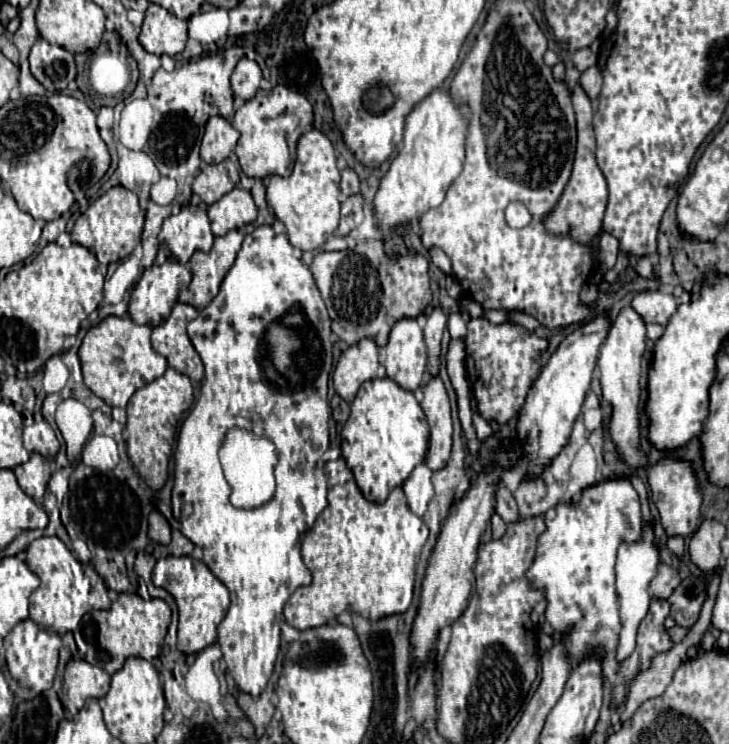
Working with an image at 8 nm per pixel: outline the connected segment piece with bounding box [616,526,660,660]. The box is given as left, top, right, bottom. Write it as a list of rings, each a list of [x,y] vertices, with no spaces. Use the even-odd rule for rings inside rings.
[[[652,526],[644,528],[644,536],[640,542],[636,544],[622,544],[618,548],[618,560],[616,560],[616,590],[618,590],[618,600],[620,600],[620,618],[622,618],[622,632],[620,632],[620,644],[618,644],[618,660],[624,660],[626,656],[632,654],[634,646],[636,646],[636,630],[640,620],[646,616],[648,612],[648,604],[650,604],[650,580],[656,574],[656,566],[660,562],[658,556],[658,548],[654,544],[654,532]]]

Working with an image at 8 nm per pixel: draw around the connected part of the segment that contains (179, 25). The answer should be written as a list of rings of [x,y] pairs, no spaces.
[[[150,4],[140,32],[140,44],[156,56],[176,56],[186,48],[188,24],[158,4]]]

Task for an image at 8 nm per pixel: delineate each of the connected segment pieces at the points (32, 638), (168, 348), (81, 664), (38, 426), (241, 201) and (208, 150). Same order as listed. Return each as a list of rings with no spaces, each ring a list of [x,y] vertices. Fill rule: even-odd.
[[[22,620],[12,628],[12,632],[4,639],[5,660],[12,678],[22,686],[36,692],[44,692],[52,686],[58,666],[58,650],[62,640],[54,632],[40,630],[34,620]]]
[[[176,304],[168,320],[152,330],[152,348],[168,360],[168,366],[186,374],[190,380],[202,380],[202,360],[194,350],[186,326],[198,316],[190,304]]]
[[[70,660],[63,676],[62,704],[70,714],[77,714],[88,698],[104,698],[110,688],[110,674],[84,660]]]
[[[40,411],[35,412],[34,416],[34,424],[28,424],[24,428],[24,448],[28,452],[42,454],[46,460],[52,460],[60,448],[58,438]]]
[[[232,188],[218,202],[208,206],[208,218],[212,224],[212,232],[216,236],[226,234],[228,230],[242,228],[256,220],[256,204],[252,194],[244,188]]]
[[[212,116],[206,124],[206,132],[202,138],[202,148],[200,148],[202,160],[208,164],[222,162],[234,152],[238,138],[240,132],[232,128],[232,124],[226,118]]]

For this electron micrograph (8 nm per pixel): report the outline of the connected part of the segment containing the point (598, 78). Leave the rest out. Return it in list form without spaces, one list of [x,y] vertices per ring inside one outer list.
[[[592,66],[586,72],[582,72],[580,86],[584,88],[584,92],[588,94],[590,100],[596,100],[598,98],[600,88],[602,88],[602,72],[598,70],[598,66]]]

